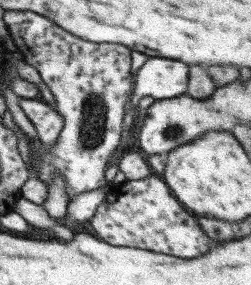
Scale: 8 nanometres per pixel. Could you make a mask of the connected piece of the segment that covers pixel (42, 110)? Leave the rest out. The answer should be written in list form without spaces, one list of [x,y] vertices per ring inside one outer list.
[[[19,99],[19,107],[32,121],[39,140],[46,148],[56,144],[60,131],[63,129],[63,117],[52,109],[48,103],[39,99]]]

